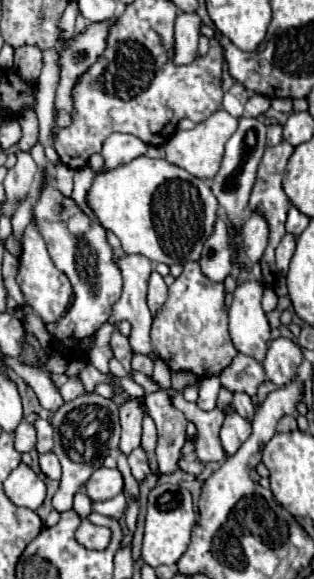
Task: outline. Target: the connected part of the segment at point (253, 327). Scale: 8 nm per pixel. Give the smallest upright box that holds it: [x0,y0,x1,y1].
[228,279,270,363]

